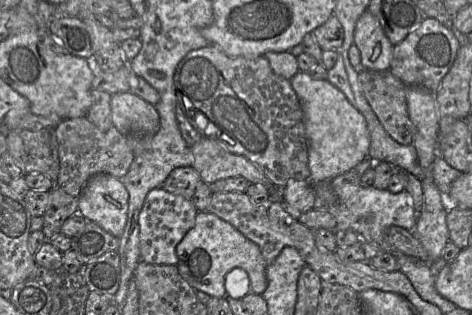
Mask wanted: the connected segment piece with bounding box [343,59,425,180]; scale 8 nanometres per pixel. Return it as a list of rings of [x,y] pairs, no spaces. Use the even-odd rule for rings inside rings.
[[[349,59],[343,60],[355,97],[356,109],[364,116],[367,123],[370,140],[368,158],[374,162],[388,162],[394,168],[422,180],[425,177],[425,172],[418,163],[415,147],[412,144],[401,145],[387,134],[363,95],[359,84],[359,73],[351,65]]]

